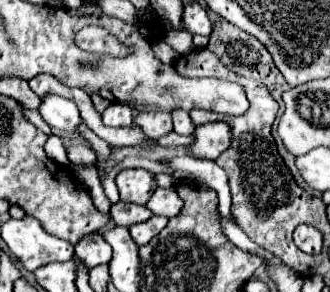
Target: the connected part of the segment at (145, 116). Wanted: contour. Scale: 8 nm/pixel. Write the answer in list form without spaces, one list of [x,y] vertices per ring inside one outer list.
[[[140,113],[134,123],[150,139],[160,139],[172,131],[172,117],[168,113]]]

